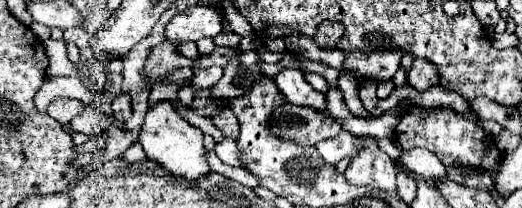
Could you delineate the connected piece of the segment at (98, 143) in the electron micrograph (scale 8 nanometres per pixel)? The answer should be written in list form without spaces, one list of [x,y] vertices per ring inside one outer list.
[[[101,136],[98,138],[91,137],[87,143],[83,145],[75,146],[75,151],[79,154],[92,153],[97,149],[104,149],[106,145],[107,137]]]

